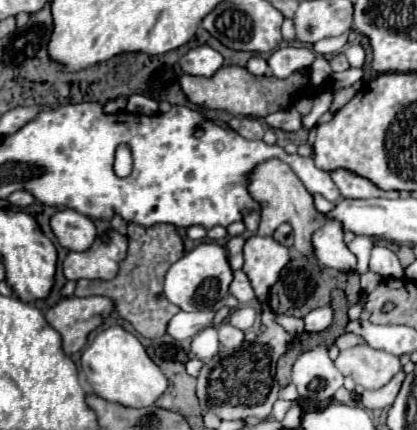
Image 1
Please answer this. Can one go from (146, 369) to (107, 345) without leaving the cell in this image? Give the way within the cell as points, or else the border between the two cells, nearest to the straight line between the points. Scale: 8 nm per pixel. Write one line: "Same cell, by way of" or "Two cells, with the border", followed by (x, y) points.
Same cell, by way of (118, 356)

